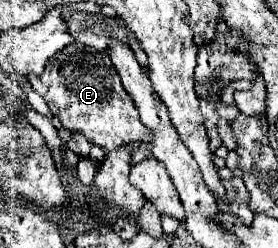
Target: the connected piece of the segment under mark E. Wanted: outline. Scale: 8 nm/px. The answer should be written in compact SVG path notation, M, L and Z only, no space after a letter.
M69 44L49 58L41 76L29 76L29 84L45 98L51 114L61 120L63 128L83 134L91 144L105 152L137 140L147 142L147 130L139 120L133 100L123 90L107 52L79 54L77 44Z

